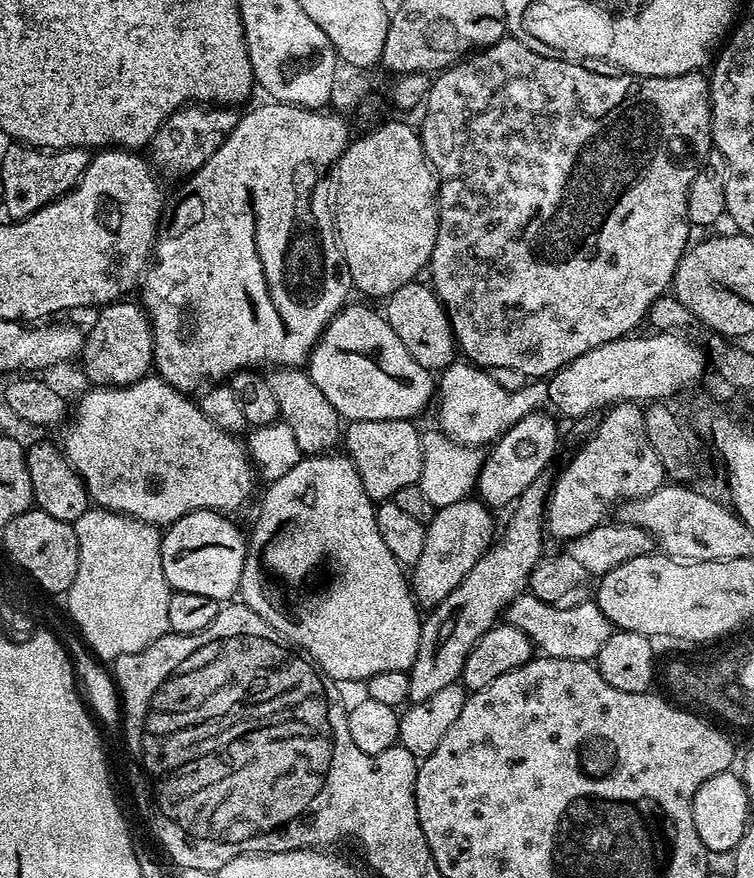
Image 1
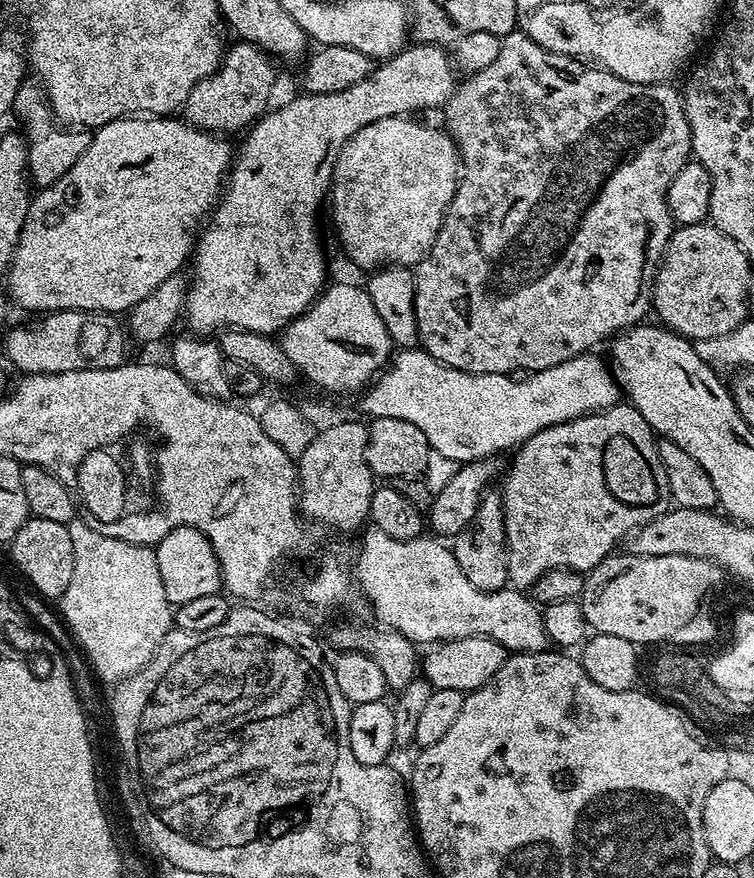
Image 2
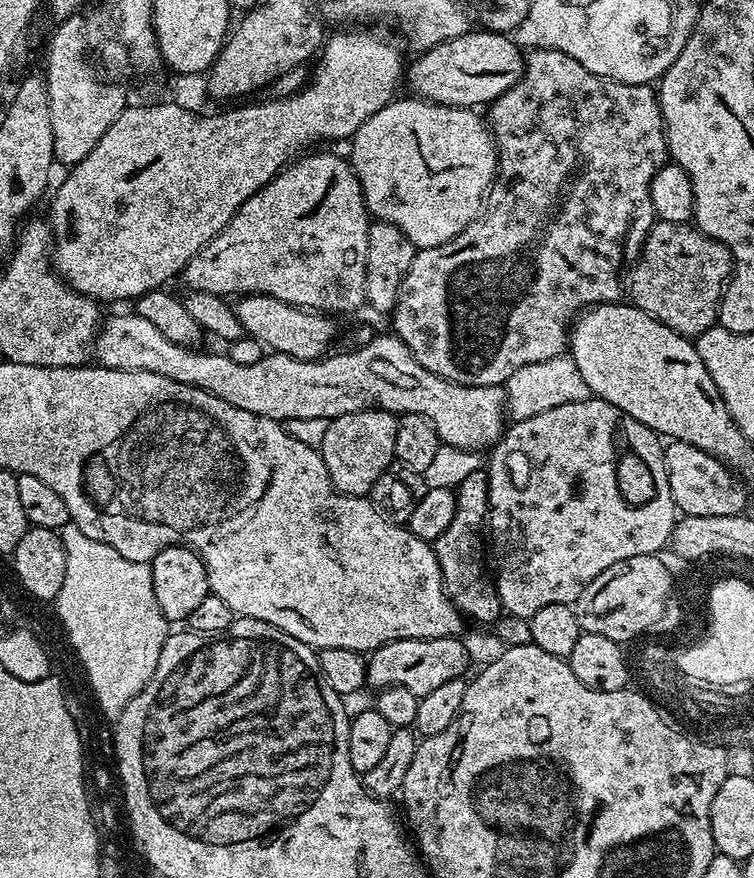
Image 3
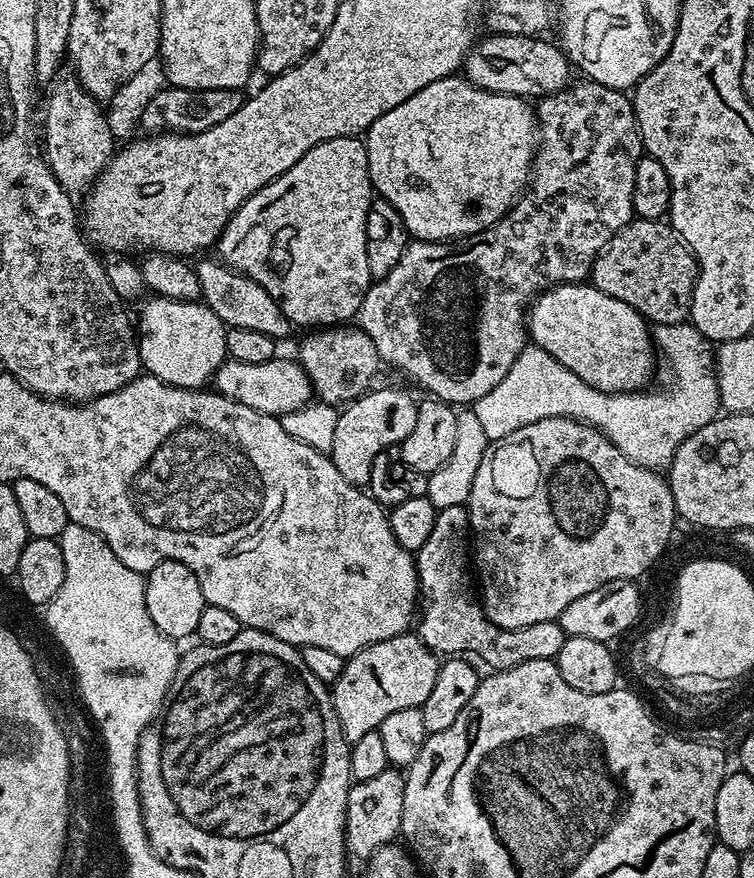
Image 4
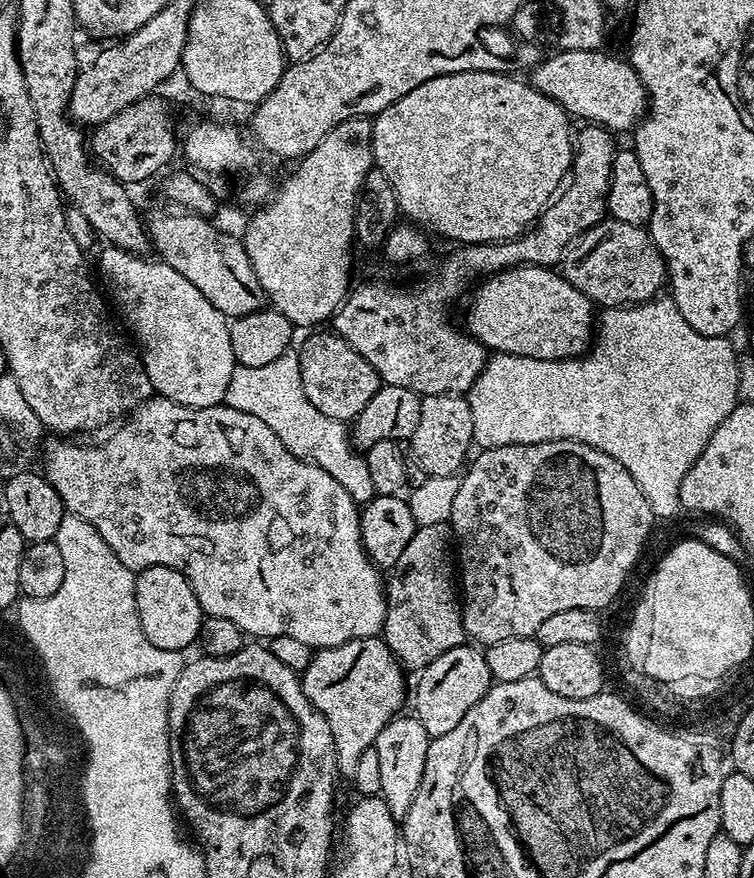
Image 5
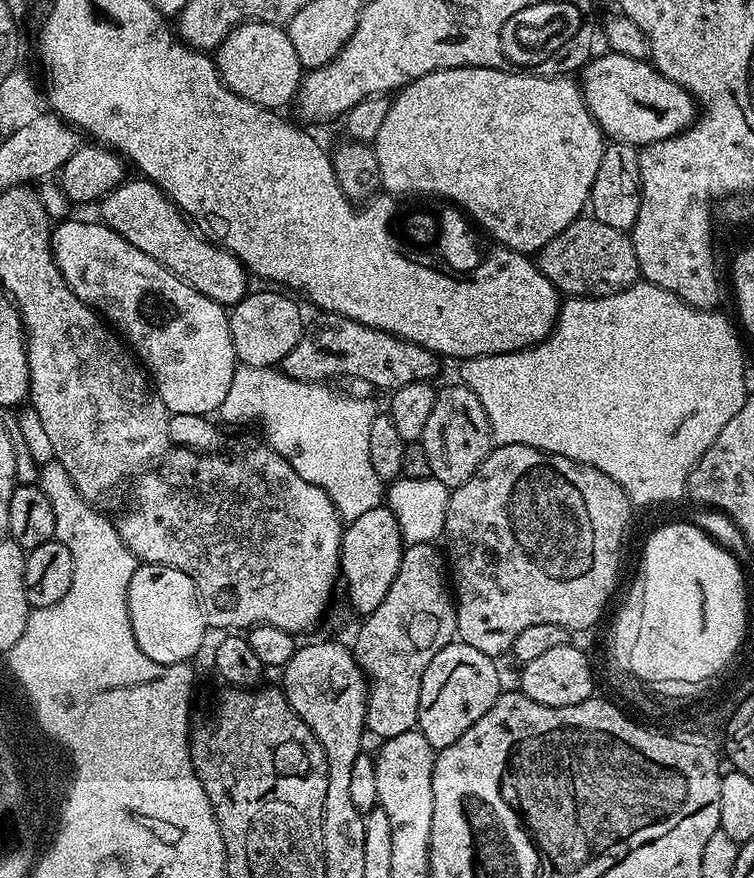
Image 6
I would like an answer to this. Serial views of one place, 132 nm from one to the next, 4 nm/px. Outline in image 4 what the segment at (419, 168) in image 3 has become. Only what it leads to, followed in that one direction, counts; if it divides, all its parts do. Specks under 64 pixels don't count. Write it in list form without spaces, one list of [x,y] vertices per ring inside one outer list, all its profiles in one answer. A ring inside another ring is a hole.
[[[453,74],[438,82],[430,82],[430,86],[422,86],[422,90],[418,90],[418,94],[410,94],[410,98],[406,98],[406,102],[394,106],[394,110],[386,110],[386,114],[382,114],[382,118],[378,118],[368,127],[366,147],[368,149],[370,182],[375,195],[381,200],[390,202],[390,206],[394,206],[394,210],[398,210],[404,223],[404,230],[409,237],[417,240],[447,242],[462,236],[472,236],[476,232],[494,226],[494,222],[501,220],[512,209],[512,205],[520,199],[530,179],[532,157],[536,155],[537,143],[536,113],[533,105],[525,97],[482,90],[464,79],[463,75]]]

